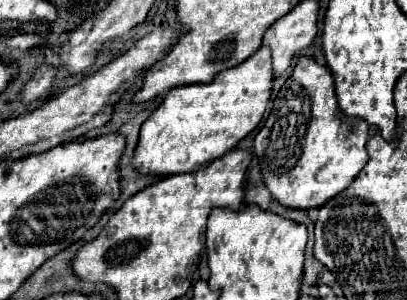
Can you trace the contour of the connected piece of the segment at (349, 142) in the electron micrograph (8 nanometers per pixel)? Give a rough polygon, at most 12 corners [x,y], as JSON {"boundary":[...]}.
{"boundary":[[301,56],[253,140],[285,208],[321,208],[367,164],[327,66]]}

